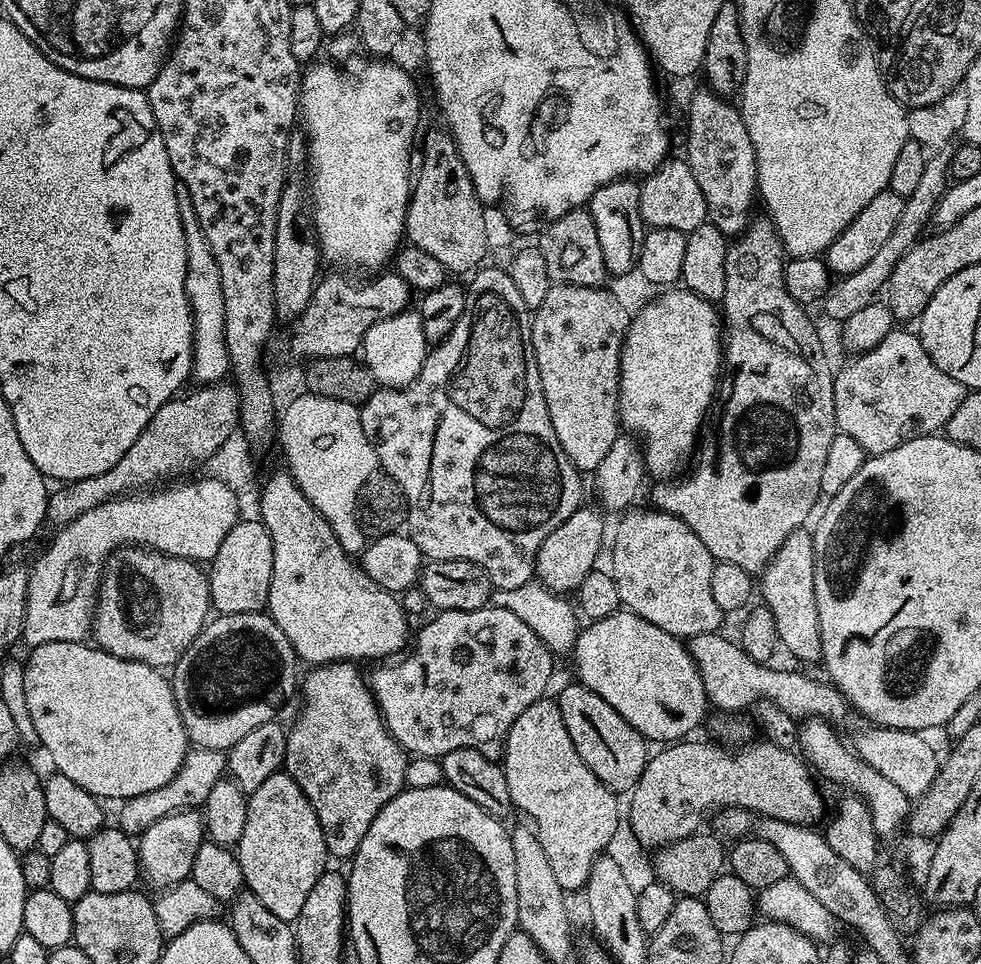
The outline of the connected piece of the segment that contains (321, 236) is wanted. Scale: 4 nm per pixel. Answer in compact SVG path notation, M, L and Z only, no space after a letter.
M376 58L361 70L360 76L351 76L343 72L343 67L335 63L320 64L316 62L303 73L300 81L300 94L298 97L298 112L302 117L302 128L306 133L306 165L312 175L312 188L310 184L310 207L312 209L312 226L316 229L316 238L320 242L320 255L325 261L332 264L341 264L344 268L361 268L361 273L376 274L387 269L393 263L394 257L402 247L406 236L404 223L408 213L408 200L412 197L414 183L414 160L412 164L412 143L416 140L416 131L421 127L422 120L412 120L412 108L422 108L422 100L404 100L404 104L392 104L388 96L422 96L421 89L416 85L416 80L404 68L399 68L388 58Z

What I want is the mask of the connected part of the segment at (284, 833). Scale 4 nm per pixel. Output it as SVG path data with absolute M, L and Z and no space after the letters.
M284 770L266 778L266 782L262 782L262 786L258 786L258 790L254 790L248 796L246 830L242 830L242 838L240 843L235 845L234 851L240 859L247 891L262 898L262 906L266 906L266 910L278 914L278 918L289 922L295 922L298 914L302 914L302 905L306 903L314 882L318 882L318 878L330 863L318 814L314 814L314 806L310 806L298 782L294 782L294 778Z

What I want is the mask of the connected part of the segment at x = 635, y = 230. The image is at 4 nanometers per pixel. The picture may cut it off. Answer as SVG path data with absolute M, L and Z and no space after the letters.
M625 178L602 186L586 205L586 210L594 218L594 226L598 230L602 262L606 262L609 277L624 276L627 272L637 271L646 231L644 219L638 210L639 197L640 184L635 179Z

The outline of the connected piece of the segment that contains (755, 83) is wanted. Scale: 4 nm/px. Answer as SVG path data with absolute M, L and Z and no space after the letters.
M808 33L800 44L800 50L794 52L783 52L781 51L774 57L770 57L766 60L762 60L755 63L749 63L747 72L744 76L742 87L739 89L738 107L742 118L746 122L746 134L750 134L750 142L754 146L754 154L756 155L756 187L758 189L759 199L764 199L764 204L768 207L766 212L767 219L771 220L773 226L776 227L776 235L780 237L781 244L784 245L785 253L792 258L810 258L811 256L820 256L821 254L827 253L829 246L834 242L834 238L838 238L838 234L842 230L846 230L846 226L850 226L850 222L854 222L854 218L858 218L858 214L862 214L863 208L868 205L870 201L874 199L878 194L882 194L889 187L891 170L894 167L894 162L897 161L898 154L901 153L901 149L904 143L910 139L908 134L908 112L906 111L905 105L899 104L896 99L893 98L892 93L888 90L888 85L884 82L884 77L880 71L880 66L877 57L873 54L850 54L849 57L844 58L840 55L842 52L838 46L832 46L826 42L818 40L814 33Z

